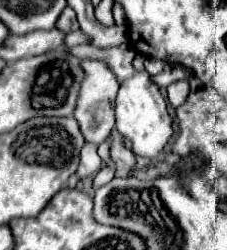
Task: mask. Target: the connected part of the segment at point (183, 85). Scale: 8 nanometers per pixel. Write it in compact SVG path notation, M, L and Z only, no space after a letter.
M180 80L172 83L167 87L167 99L173 109L177 109L189 95L189 81Z

